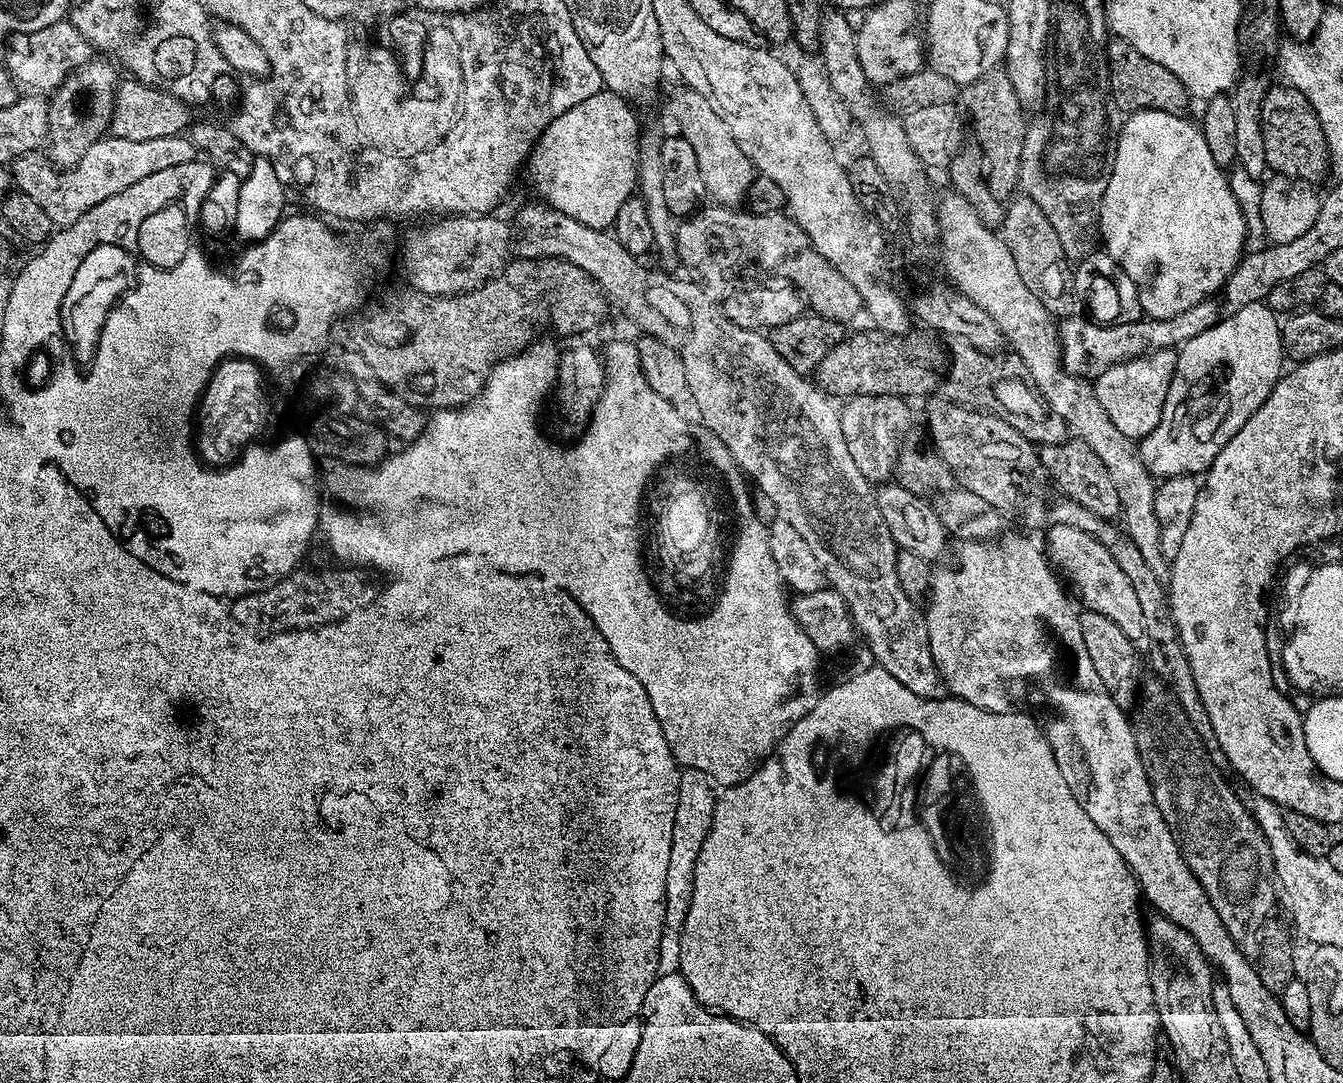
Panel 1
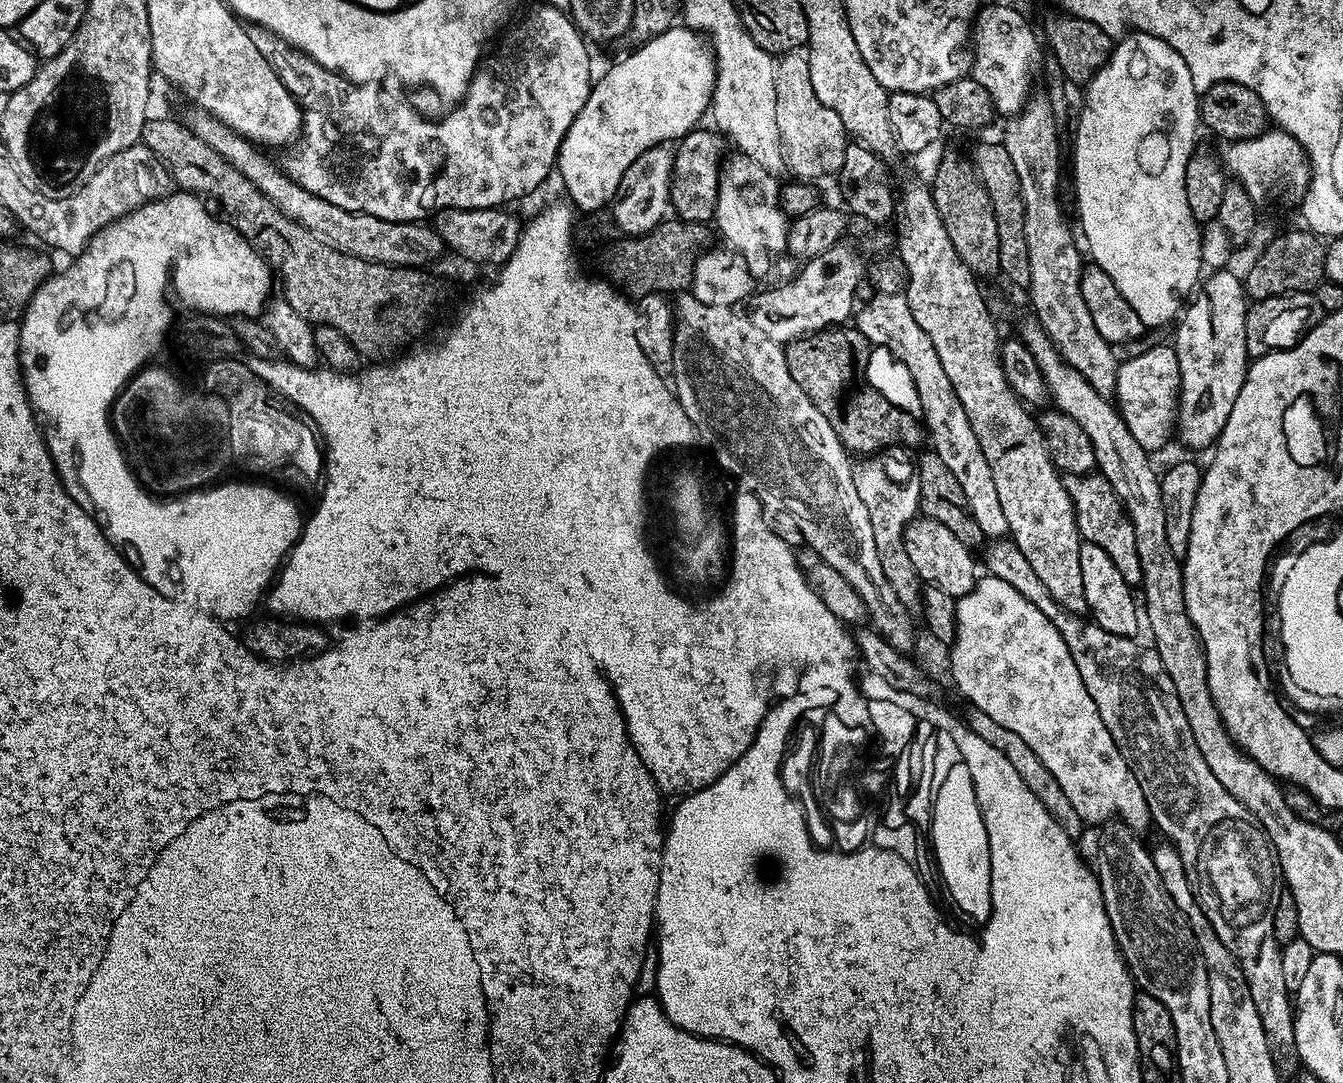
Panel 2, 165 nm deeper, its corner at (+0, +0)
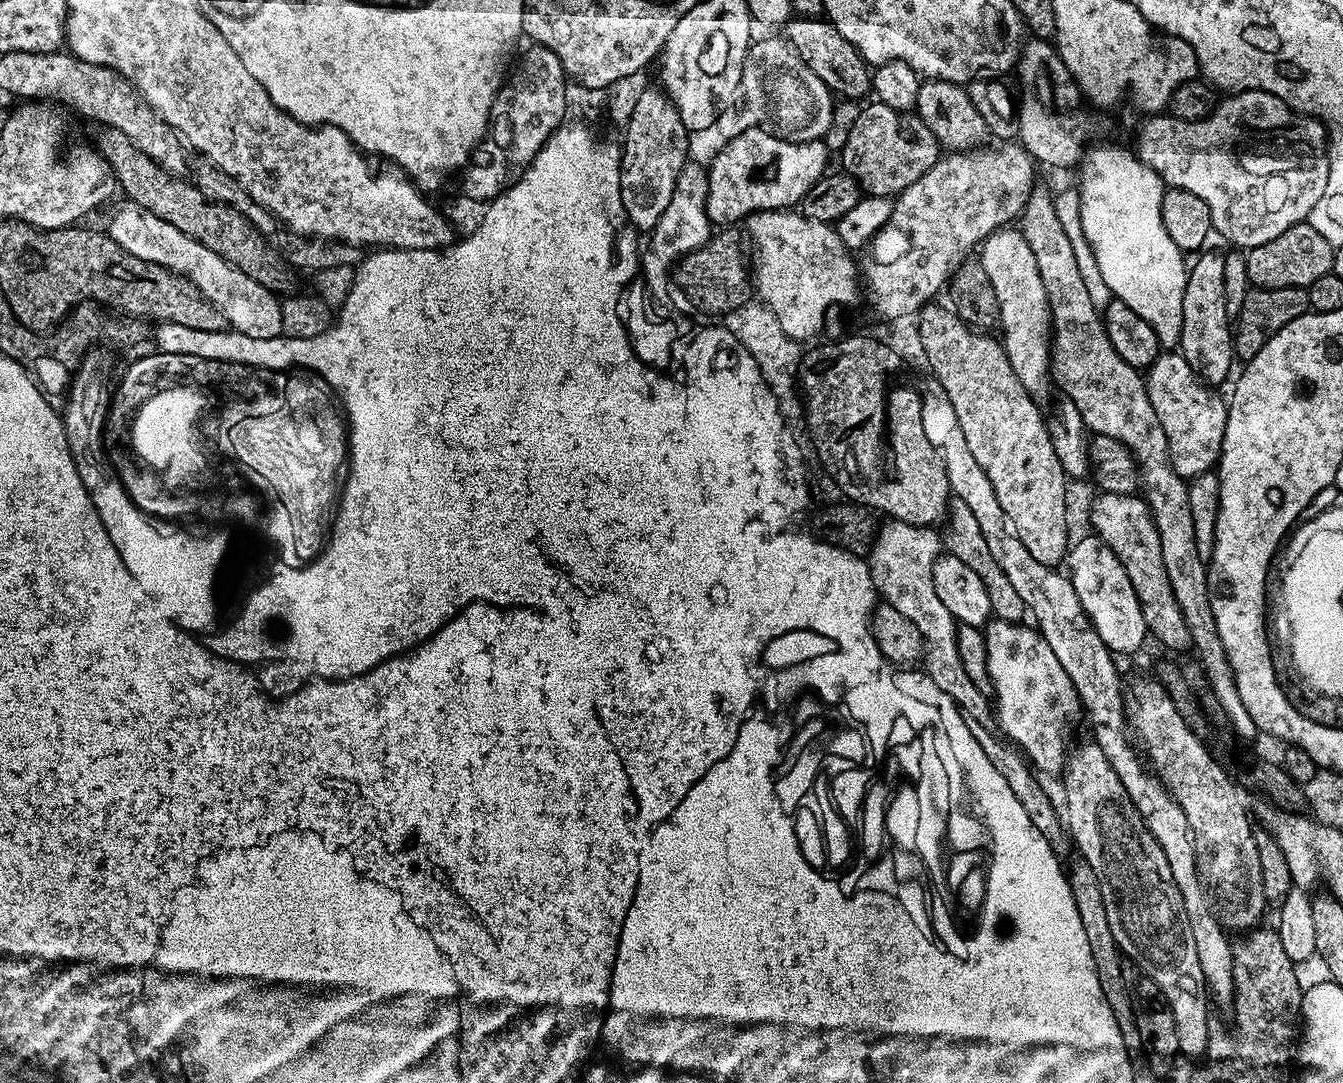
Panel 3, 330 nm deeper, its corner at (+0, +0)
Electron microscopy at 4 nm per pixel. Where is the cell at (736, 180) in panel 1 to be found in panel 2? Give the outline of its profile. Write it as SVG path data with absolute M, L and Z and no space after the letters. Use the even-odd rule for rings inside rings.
M743 154L729 155L720 170L720 185L716 199L714 224L724 235L723 243L746 261L749 269L764 268L768 252L780 252L789 247L789 217L780 208L781 181Z

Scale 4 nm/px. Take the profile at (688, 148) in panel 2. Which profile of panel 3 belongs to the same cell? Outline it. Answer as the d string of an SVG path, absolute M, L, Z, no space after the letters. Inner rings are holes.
M751 126L740 132L716 157L712 165L707 165L708 193L706 194L706 214L716 226L736 226L747 221L754 212L779 212L799 205L806 193L826 175L828 168L828 148L824 140L811 140L808 144L786 142L772 136L766 129Z

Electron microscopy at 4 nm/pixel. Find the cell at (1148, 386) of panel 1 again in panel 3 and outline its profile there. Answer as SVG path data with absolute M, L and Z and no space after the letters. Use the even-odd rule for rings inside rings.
M1176 350L1161 351L1160 356L1146 370L1146 383L1150 406L1154 406L1154 414L1158 414L1158 422L1162 422L1162 430L1166 430L1168 449L1172 455L1172 465L1178 475L1185 478L1201 476L1203 472L1213 471L1217 467L1222 450L1222 442L1226 434L1228 421L1228 405L1225 397L1211 396L1209 385L1197 376L1195 370L1186 362L1186 358Z

